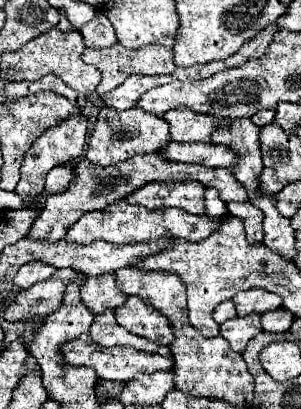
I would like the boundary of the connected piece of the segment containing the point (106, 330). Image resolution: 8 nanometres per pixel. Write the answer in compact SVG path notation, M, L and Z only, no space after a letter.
M105 312L105 314L97 314L93 324L91 324L91 330L89 330L91 338L95 344L103 346L103 348L111 348L111 346L129 346L129 348L135 348L135 350L143 350L143 352L155 352L155 354L161 354L161 356L167 356L171 358L171 352L167 346L159 346L143 336L137 336L137 334L131 334L127 332L123 326L119 326L115 322L115 316L113 312Z

